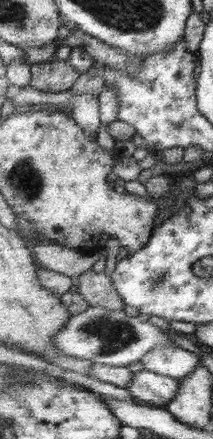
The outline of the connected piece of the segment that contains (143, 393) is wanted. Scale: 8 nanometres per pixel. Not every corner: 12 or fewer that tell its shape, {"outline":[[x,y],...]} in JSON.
{"outline":[[143,368],[127,390],[142,404],[166,407],[180,381]]}

